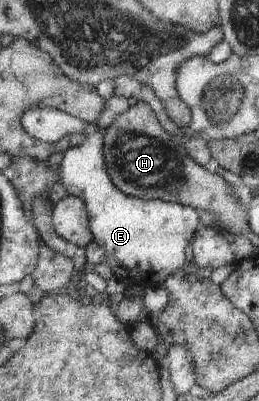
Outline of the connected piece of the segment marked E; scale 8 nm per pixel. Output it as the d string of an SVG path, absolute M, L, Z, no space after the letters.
M40 106L30 108L26 116L22 116L22 126L29 136L45 142L56 142L65 134L84 134L84 144L62 154L59 169L60 182L68 194L86 201L90 228L95 236L92 245L86 248L90 267L102 261L109 264L118 281L146 288L162 287L175 272L189 268L186 250L201 227L199 210L162 199L144 200L122 192L107 171L106 129L99 128L96 122L84 122L56 108Z

